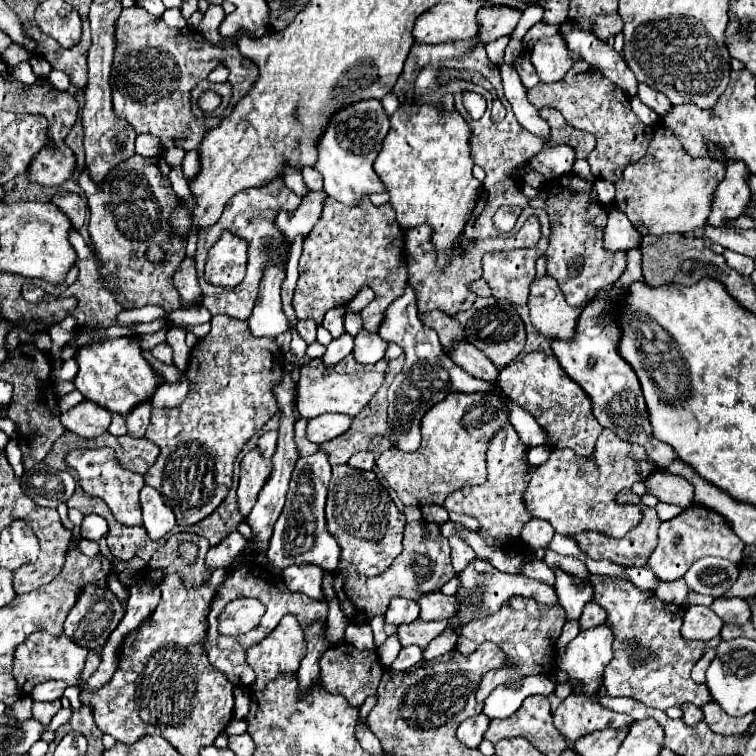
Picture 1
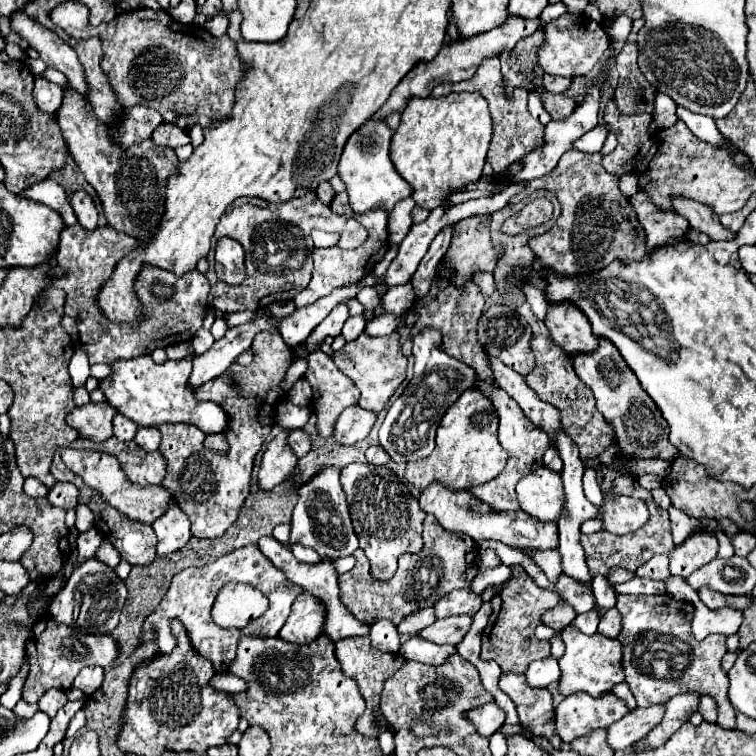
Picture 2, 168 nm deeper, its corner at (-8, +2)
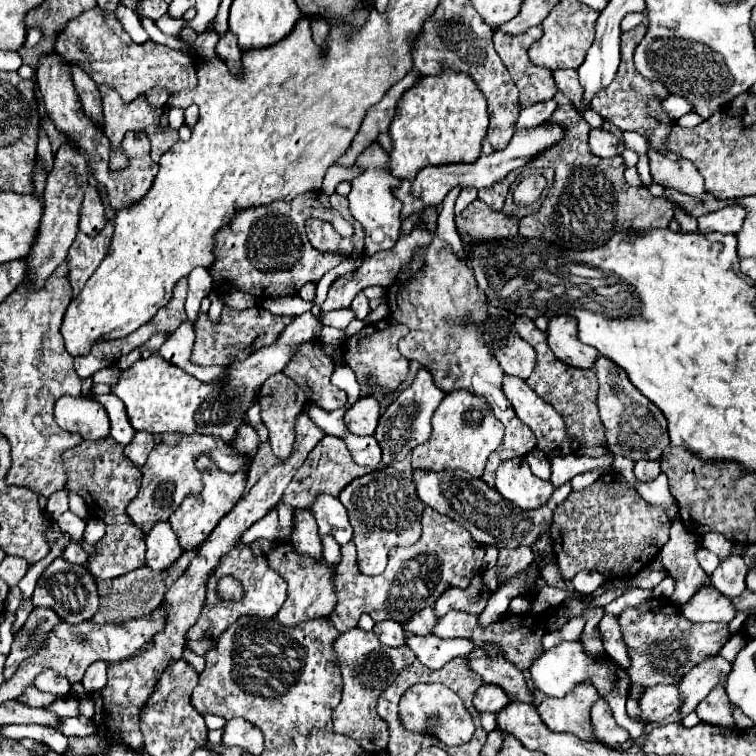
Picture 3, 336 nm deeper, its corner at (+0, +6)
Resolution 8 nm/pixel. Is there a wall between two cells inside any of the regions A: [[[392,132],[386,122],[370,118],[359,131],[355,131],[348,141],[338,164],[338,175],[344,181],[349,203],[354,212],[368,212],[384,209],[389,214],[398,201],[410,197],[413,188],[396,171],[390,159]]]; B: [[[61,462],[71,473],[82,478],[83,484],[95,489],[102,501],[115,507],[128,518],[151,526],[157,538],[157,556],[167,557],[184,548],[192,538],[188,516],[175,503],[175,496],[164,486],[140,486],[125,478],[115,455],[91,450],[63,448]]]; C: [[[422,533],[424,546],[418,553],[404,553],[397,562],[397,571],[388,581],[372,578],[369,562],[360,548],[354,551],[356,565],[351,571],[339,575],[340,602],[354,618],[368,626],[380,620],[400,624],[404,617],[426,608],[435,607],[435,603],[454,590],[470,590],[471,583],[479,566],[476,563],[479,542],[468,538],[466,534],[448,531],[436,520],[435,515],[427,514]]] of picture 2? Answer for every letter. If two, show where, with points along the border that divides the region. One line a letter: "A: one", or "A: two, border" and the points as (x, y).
A: one
B: two, border (173, 500), (163, 513), (151, 526)
C: one

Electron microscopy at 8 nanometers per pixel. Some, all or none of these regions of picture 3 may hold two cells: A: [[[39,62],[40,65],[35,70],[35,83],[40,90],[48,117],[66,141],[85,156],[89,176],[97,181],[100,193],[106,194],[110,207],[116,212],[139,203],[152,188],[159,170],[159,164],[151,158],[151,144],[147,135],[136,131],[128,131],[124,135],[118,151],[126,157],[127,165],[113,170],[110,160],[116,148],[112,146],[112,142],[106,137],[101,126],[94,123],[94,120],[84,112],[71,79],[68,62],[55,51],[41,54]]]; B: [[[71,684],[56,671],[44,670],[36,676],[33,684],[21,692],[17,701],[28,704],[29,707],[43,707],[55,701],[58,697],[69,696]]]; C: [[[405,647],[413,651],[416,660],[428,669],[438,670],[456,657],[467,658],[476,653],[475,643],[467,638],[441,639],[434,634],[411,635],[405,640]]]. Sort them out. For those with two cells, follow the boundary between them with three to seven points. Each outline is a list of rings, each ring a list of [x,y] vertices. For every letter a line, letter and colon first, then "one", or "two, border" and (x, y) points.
A: one
B: two, border (32, 684), (39, 690), (50, 692), (57, 697)
C: one

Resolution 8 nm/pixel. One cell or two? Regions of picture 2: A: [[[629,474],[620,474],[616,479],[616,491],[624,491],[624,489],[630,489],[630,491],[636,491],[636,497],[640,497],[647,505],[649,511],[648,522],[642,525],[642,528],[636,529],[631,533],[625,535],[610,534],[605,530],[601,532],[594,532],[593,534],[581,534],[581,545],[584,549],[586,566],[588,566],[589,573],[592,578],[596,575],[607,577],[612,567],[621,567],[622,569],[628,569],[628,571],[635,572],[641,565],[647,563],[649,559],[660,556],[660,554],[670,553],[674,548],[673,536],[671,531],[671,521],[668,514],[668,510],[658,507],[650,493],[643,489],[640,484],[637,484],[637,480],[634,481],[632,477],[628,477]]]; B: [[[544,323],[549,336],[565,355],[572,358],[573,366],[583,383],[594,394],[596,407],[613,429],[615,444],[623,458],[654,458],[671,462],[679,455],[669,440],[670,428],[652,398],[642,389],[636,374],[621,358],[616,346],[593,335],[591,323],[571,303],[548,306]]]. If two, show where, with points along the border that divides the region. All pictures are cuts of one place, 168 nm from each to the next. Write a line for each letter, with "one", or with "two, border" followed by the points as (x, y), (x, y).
A: one
B: two, border (599, 340), (594, 351), (580, 353), (572, 358)

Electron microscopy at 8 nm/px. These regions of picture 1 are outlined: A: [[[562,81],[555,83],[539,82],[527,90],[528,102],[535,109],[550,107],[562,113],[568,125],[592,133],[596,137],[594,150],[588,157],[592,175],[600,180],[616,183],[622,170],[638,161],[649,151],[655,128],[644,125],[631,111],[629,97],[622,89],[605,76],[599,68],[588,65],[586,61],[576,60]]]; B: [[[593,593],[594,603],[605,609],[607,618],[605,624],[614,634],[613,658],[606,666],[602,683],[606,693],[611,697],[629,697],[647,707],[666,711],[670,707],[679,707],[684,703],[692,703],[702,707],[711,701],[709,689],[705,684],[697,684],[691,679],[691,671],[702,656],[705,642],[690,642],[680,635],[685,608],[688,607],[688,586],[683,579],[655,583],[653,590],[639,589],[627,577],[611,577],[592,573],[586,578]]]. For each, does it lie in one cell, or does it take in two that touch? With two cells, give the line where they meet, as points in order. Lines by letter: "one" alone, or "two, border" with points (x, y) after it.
A: one
B: two, border (653, 590), (661, 600), (684, 608)

